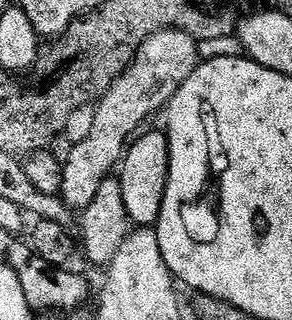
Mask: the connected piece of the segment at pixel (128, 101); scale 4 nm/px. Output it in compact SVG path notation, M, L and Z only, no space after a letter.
M160 31L143 41L127 70L113 82L111 89L96 104L95 126L91 133L85 140L73 144L71 155L63 166L60 198L66 206L81 213L91 205L99 185L120 164L131 137L142 130L141 122L151 118L160 107L161 110L168 108L173 94L197 68L197 44L198 40L192 39L186 31Z

